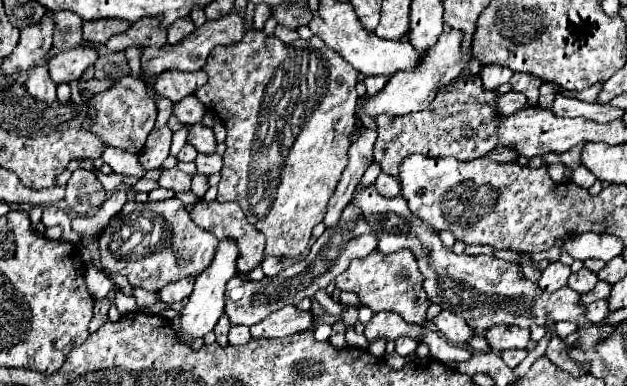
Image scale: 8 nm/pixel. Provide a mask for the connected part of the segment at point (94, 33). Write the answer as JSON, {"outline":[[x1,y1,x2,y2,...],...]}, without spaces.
{"outline":[[96,19,96,21,84,21,82,23,82,41,86,43,100,43,104,45,112,35,126,31,130,23,122,23,118,19]]}

